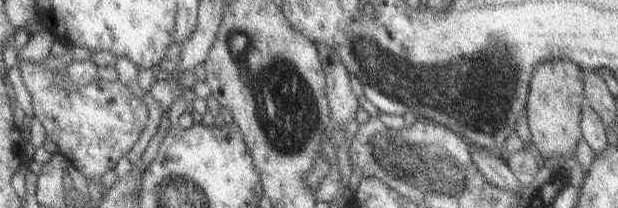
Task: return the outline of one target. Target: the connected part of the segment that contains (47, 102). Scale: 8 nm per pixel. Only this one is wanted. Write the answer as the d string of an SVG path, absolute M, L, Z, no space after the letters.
M19 61L17 65L31 95L31 107L35 119L41 121L41 125L45 128L46 139L50 139L57 146L58 154L70 161L70 168L83 173L88 181L100 179L107 172L115 170L117 162L129 154L145 129L149 117L147 104L135 96L129 87L117 81L97 78L84 86L76 86L64 78L61 72L45 69L45 63Z

